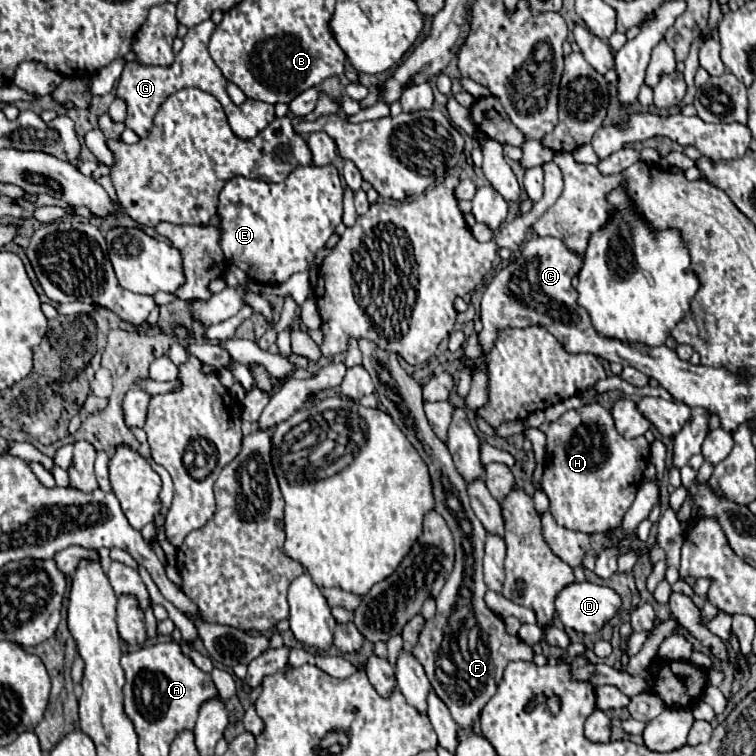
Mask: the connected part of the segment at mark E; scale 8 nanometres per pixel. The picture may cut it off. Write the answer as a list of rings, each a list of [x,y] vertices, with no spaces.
[[[333,165],[297,167],[281,183],[265,183],[257,179],[233,177],[231,181],[227,181],[227,185],[219,195],[219,217],[223,229],[221,249],[227,261],[243,269],[251,281],[263,285],[279,285],[285,283],[293,273],[307,271],[311,267],[317,251],[323,249],[329,235],[341,223],[341,215],[343,215],[343,185]]]

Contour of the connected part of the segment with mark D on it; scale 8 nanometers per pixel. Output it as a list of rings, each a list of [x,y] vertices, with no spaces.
[[[589,581],[567,585],[555,599],[557,617],[579,633],[597,633],[621,607],[619,595]]]

